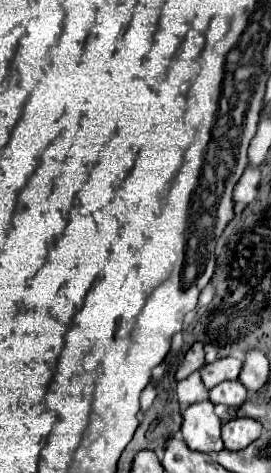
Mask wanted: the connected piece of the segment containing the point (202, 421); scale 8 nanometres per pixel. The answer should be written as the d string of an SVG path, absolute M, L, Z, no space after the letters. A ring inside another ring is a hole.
M209 400L197 402L183 412L181 434L191 450L207 454L223 450L221 420L213 412L213 404Z

